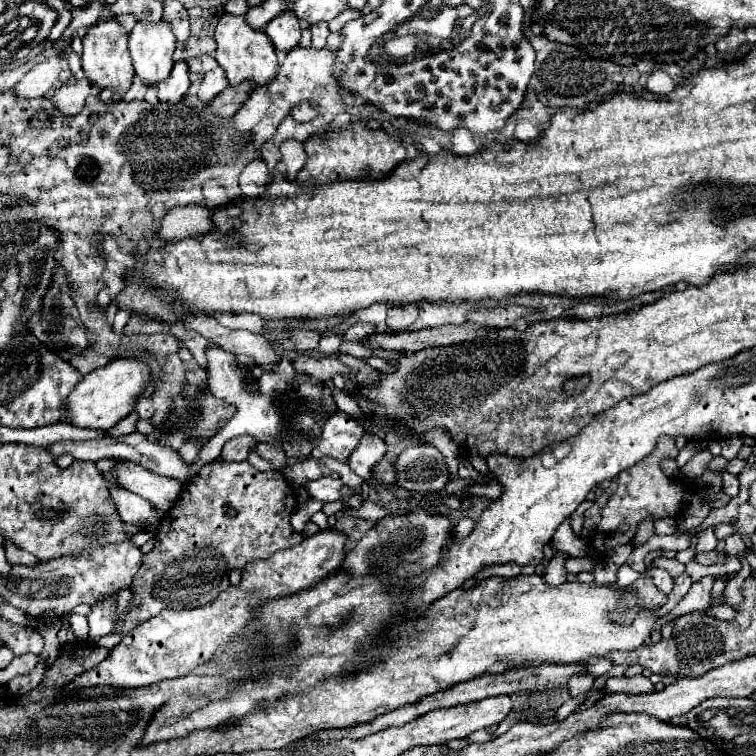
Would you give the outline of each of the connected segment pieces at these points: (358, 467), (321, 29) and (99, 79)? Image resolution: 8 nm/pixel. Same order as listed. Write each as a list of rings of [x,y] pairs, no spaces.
[[[365,434],[363,440],[359,442],[357,450],[349,456],[347,464],[349,464],[349,468],[357,476],[369,478],[373,464],[379,462],[383,456],[385,456],[385,444],[383,444],[383,440],[379,436],[375,436],[375,434],[373,436],[371,434]]]
[[[319,22],[311,26],[313,32],[313,48],[323,48],[327,44],[327,36],[329,36],[329,26],[327,22]]]
[[[115,18],[101,20],[87,30],[87,34],[83,36],[81,58],[83,58],[83,70],[91,84],[97,84],[101,90],[111,88],[115,90],[115,96],[119,98],[129,90],[135,70],[131,68],[131,56],[127,48],[127,30]]]

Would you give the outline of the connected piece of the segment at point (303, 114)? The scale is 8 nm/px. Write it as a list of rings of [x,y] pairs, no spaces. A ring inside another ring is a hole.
[[[303,102],[303,104],[299,104],[299,106],[295,106],[295,108],[291,108],[291,116],[297,120],[297,122],[309,122],[309,120],[313,120],[315,116],[317,116],[317,112],[319,112],[319,108],[317,108],[317,104],[309,104],[309,102]]]

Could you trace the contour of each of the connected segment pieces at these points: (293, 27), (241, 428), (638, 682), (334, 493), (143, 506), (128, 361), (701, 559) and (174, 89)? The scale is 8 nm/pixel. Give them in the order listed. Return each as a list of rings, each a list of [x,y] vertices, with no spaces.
[[[281,12],[265,26],[267,36],[273,40],[277,50],[289,50],[299,44],[301,38],[301,24],[295,12]]]
[[[209,348],[207,350],[207,374],[209,374],[209,380],[207,380],[207,390],[215,396],[215,398],[221,398],[229,404],[233,404],[237,408],[237,412],[233,414],[233,418],[227,422],[227,426],[211,436],[211,440],[205,444],[198,454],[197,459],[193,462],[191,467],[191,476],[196,476],[201,468],[217,460],[219,454],[221,454],[221,448],[223,444],[229,440],[229,438],[235,438],[235,436],[243,436],[243,434],[249,434],[253,436],[257,442],[275,442],[283,436],[285,432],[285,422],[281,418],[281,412],[277,410],[277,404],[273,402],[273,398],[269,396],[263,396],[263,394],[255,394],[249,390],[249,384],[247,384],[247,376],[245,372],[239,368],[235,356],[223,352],[221,348]]]
[[[643,674],[637,676],[617,676],[617,678],[607,678],[605,682],[607,692],[623,692],[623,694],[645,694],[645,692],[655,692],[655,686],[651,680]]]
[[[321,476],[317,480],[311,480],[303,484],[303,488],[309,492],[311,498],[319,502],[335,502],[341,496],[351,496],[351,490],[343,486],[341,480],[333,480],[331,476]]]
[[[111,484],[109,492],[115,498],[117,510],[119,510],[121,520],[125,524],[133,524],[133,526],[145,524],[145,526],[151,526],[151,524],[157,524],[159,522],[159,514],[151,506],[151,502],[147,502],[145,498],[141,498],[141,496],[133,494],[133,492],[117,486],[117,484]]]
[[[115,358],[105,366],[83,376],[83,380],[71,392],[71,400],[67,400],[69,408],[69,422],[81,428],[95,428],[95,430],[109,430],[127,414],[133,412],[141,392],[151,382],[151,368],[141,358]]]
[[[713,550],[713,552],[697,552],[695,554],[695,562],[699,562],[699,564],[703,564],[703,566],[713,566],[713,564],[717,564],[717,562],[725,562],[729,556],[725,554],[725,552],[717,552],[717,550]]]
[[[177,60],[169,78],[159,82],[159,100],[177,102],[189,88],[189,66],[185,60]]]

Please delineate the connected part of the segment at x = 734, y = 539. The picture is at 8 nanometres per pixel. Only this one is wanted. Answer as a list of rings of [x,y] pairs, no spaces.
[[[733,534],[733,536],[729,536],[729,538],[725,540],[725,552],[727,552],[729,556],[737,556],[737,558],[741,558],[741,556],[745,556],[747,546],[745,546],[745,542],[743,542],[741,536]]]

